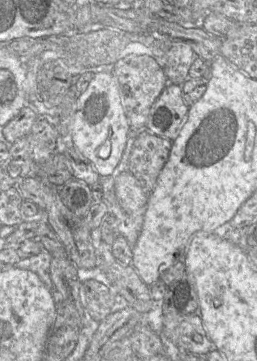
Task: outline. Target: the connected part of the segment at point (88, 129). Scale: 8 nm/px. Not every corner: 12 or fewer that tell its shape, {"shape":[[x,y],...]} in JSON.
{"shape":[[113,73],[76,97],[72,146],[100,176],[122,157],[128,118]]}

